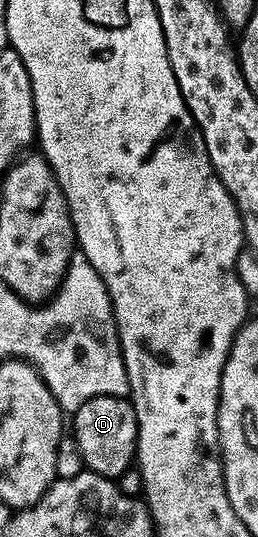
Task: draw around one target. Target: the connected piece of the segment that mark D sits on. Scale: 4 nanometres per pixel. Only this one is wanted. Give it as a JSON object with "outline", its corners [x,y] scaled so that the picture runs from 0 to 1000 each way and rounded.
{"outline":[[[477,739],[337,743],[298,769],[279,771],[275,810],[322,840],[333,875],[426,892],[465,892],[519,864],[531,847],[531,775],[512,747]]]}

